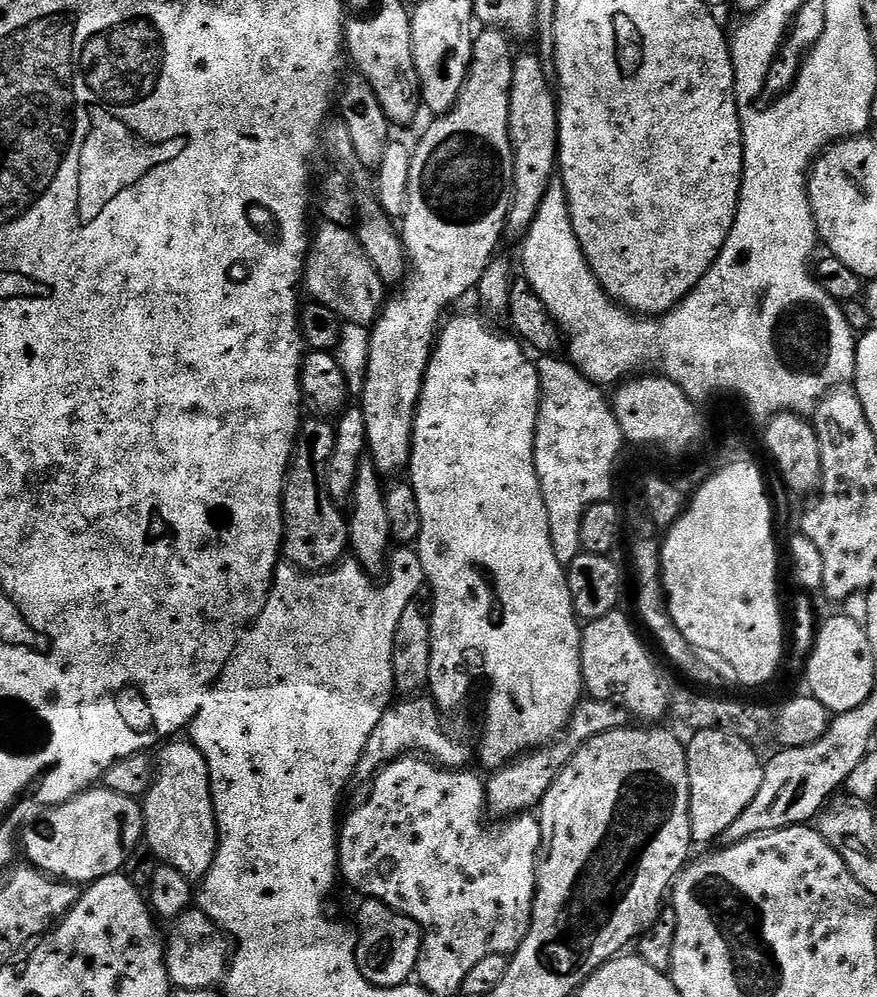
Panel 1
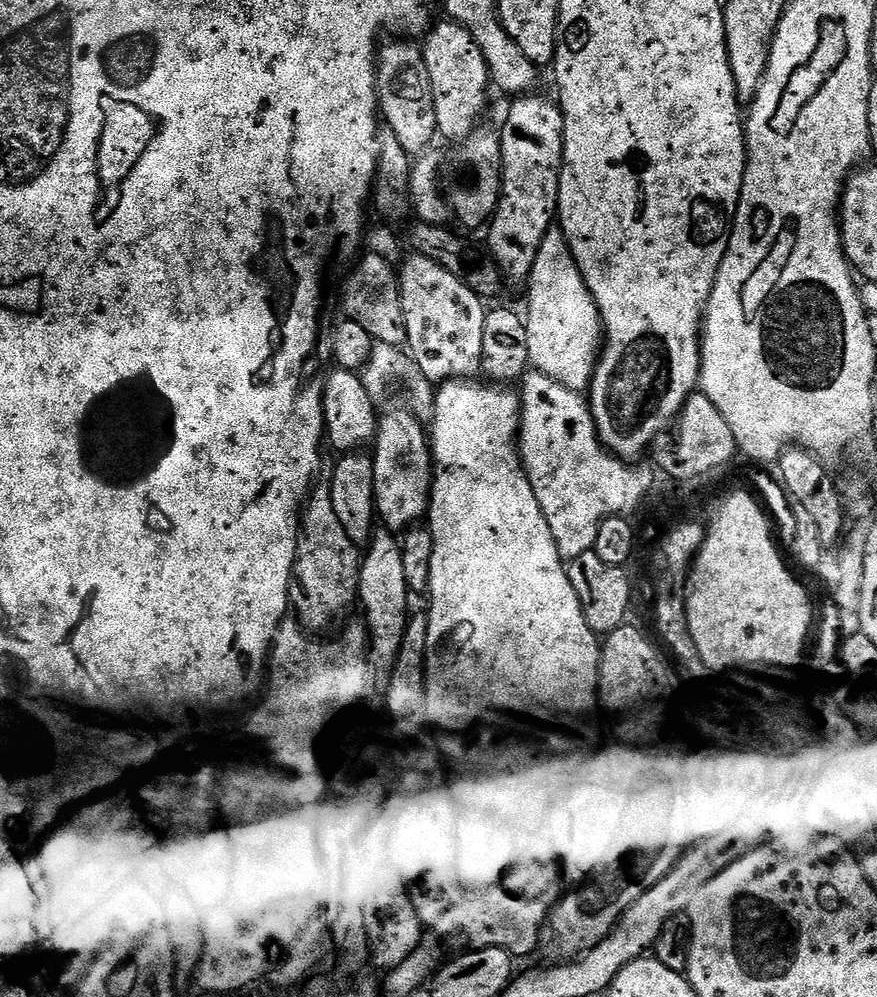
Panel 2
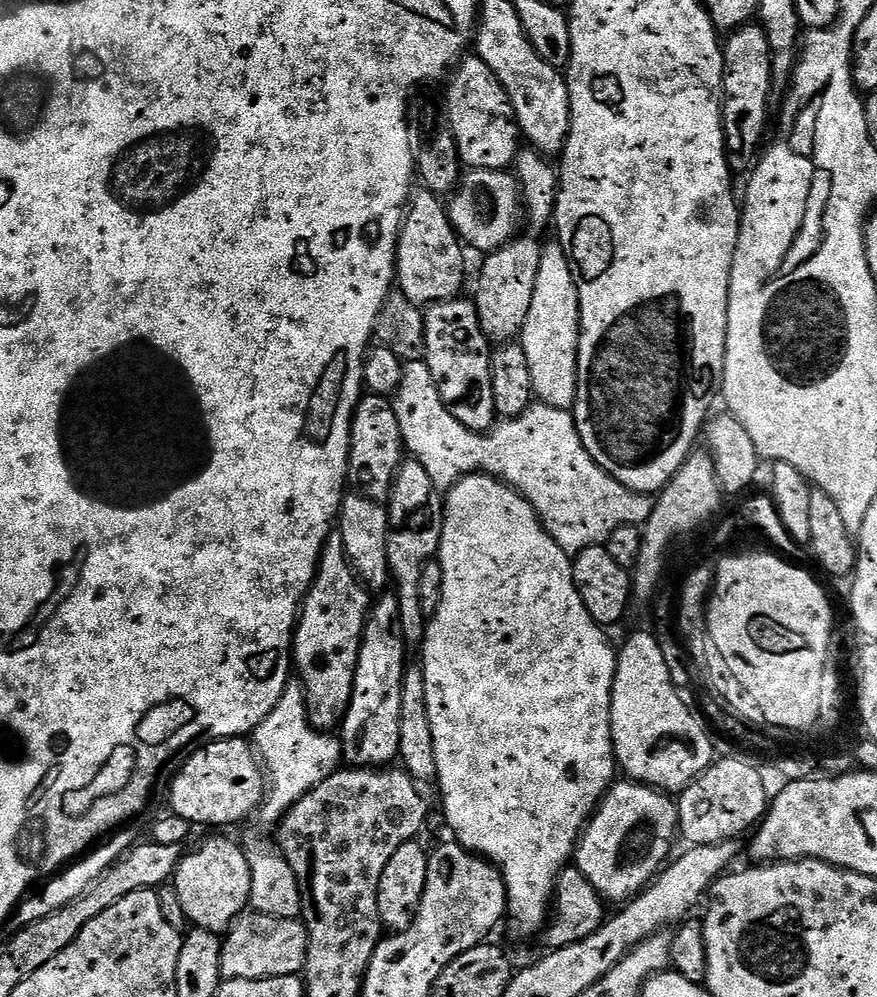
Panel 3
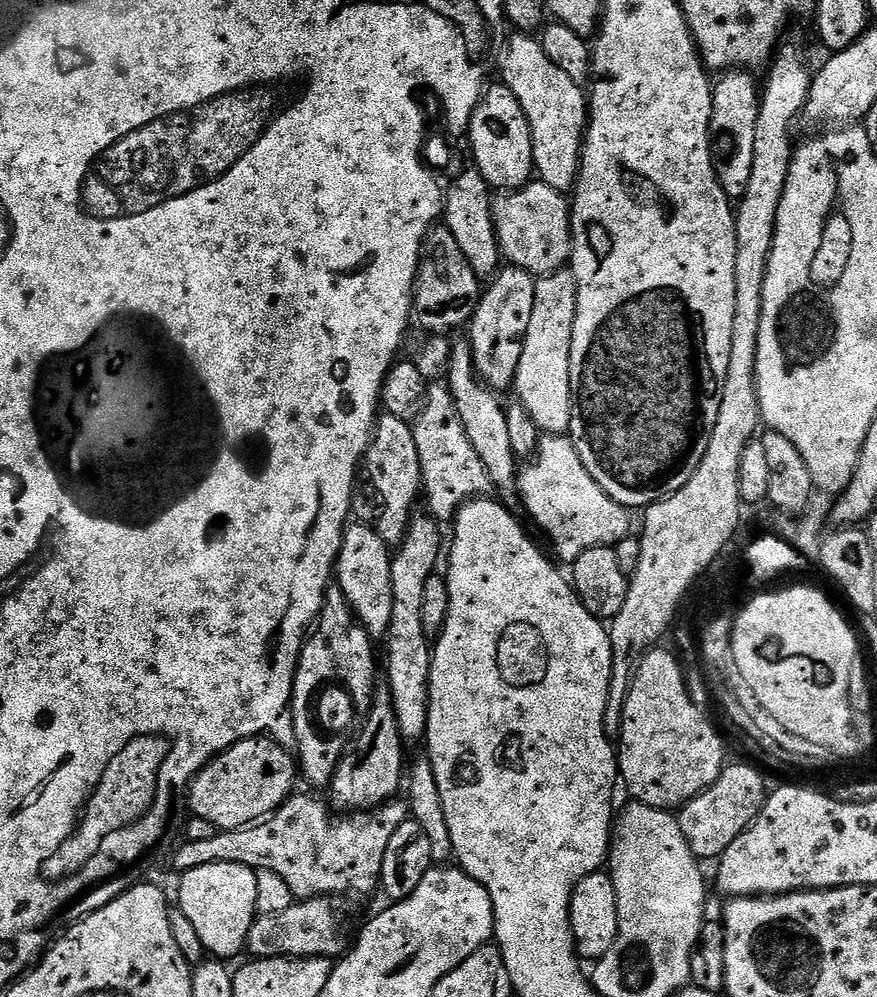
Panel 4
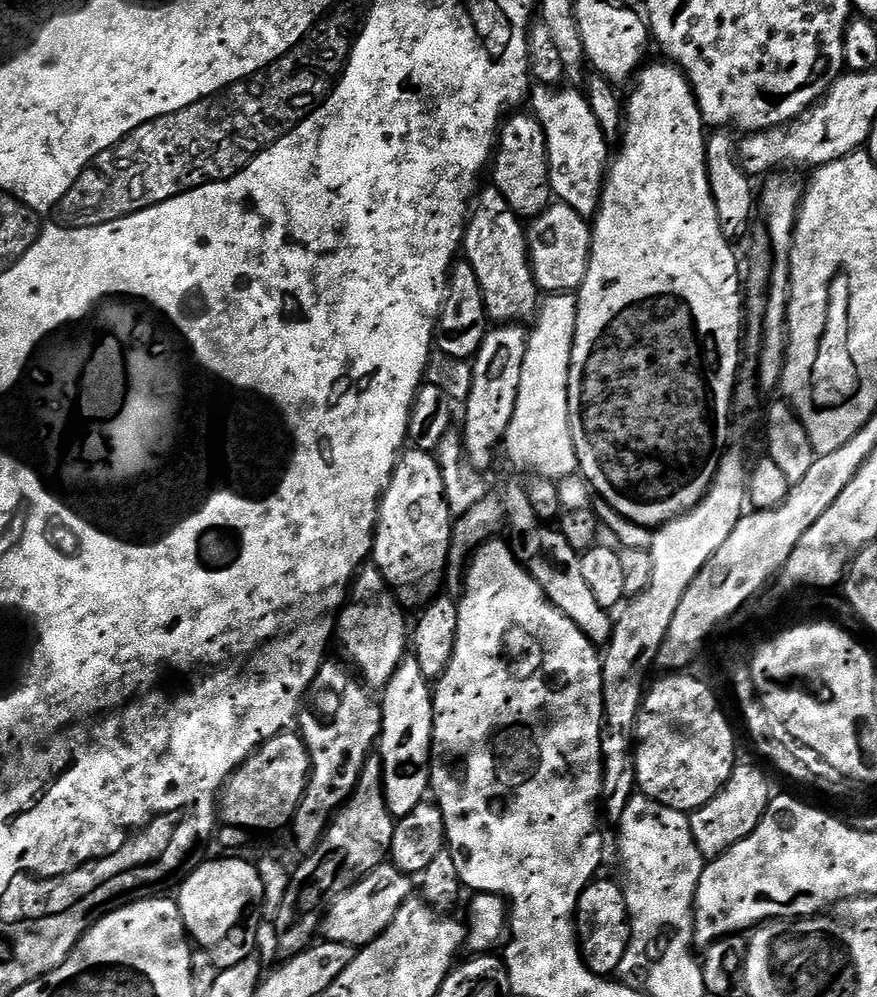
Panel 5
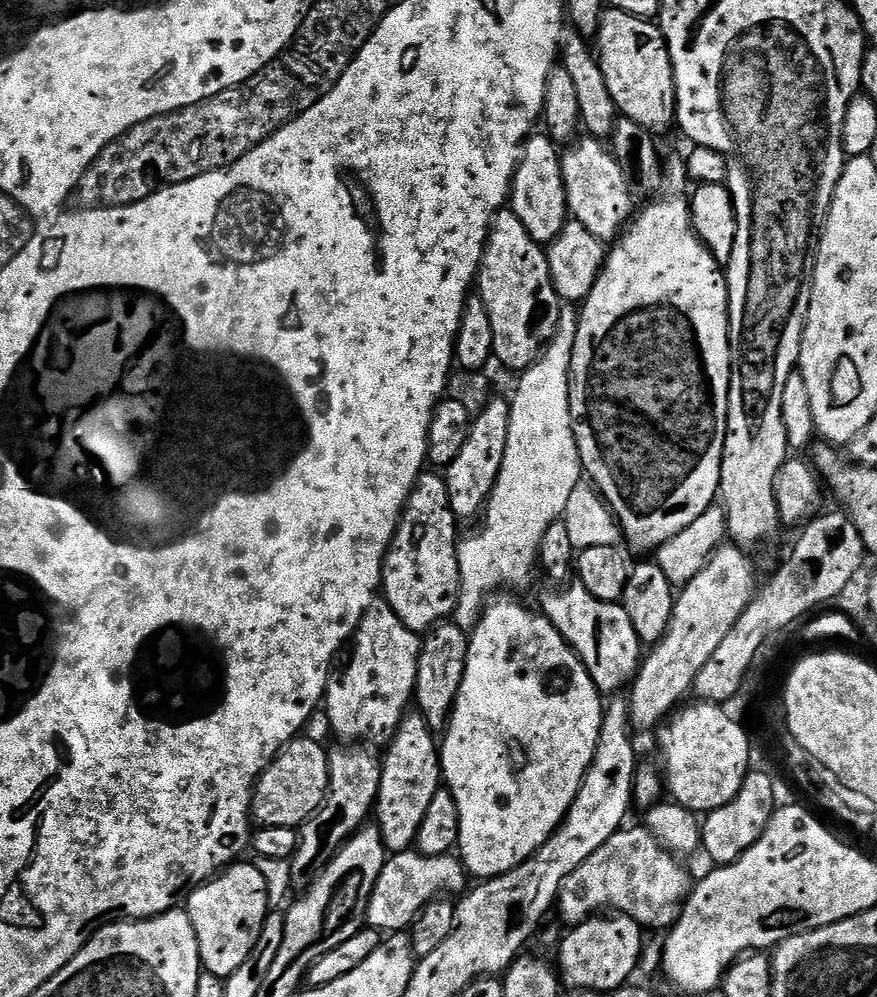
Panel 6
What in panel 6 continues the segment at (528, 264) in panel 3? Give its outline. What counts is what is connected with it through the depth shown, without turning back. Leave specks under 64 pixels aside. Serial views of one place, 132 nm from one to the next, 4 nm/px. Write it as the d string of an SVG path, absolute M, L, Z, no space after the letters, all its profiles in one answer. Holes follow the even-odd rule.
M493 398L488 405L475 413L472 429L466 438L466 446L458 450L458 458L450 462L446 469L450 506L457 521L464 522L471 516L483 513L488 496L494 490L498 474L502 470L502 458L506 458L506 438L510 438L510 414L512 405L507 399Z

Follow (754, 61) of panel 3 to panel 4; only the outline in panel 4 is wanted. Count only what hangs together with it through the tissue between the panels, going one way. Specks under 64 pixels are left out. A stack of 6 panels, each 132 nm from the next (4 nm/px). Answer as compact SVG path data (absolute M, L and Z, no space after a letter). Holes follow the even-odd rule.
M728 70L719 81L715 81L712 89L712 160L716 164L716 177L720 180L722 190L728 199L739 202L746 194L746 186L750 183L750 173L754 167L754 126L758 126L761 93L758 91L758 80L748 70Z

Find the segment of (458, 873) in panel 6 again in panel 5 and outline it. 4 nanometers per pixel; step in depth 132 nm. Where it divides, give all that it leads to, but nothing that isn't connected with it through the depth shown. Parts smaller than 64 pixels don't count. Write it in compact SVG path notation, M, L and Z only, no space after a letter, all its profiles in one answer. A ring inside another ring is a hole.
M391 862L380 864L366 879L357 882L329 905L322 921L323 939L350 944L357 950L374 942L382 934L382 930L386 930L386 926L394 922L394 916L398 914L400 907L413 899L412 880L409 873L398 870Z

